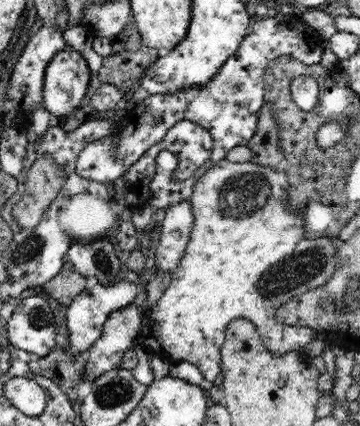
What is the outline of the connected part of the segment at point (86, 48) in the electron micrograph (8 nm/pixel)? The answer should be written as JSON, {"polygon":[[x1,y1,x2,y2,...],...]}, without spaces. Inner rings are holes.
{"polygon":[[81,24,75,25,75,27,69,30,66,29,63,33,63,38,71,48,77,52,81,52,87,61,91,72,91,79,87,93,85,93,85,99,90,100,97,88,101,85,98,74,103,60,102,55,97,55,92,47,95,37,93,35,91,36,90,31,85,29,84,24]]}

